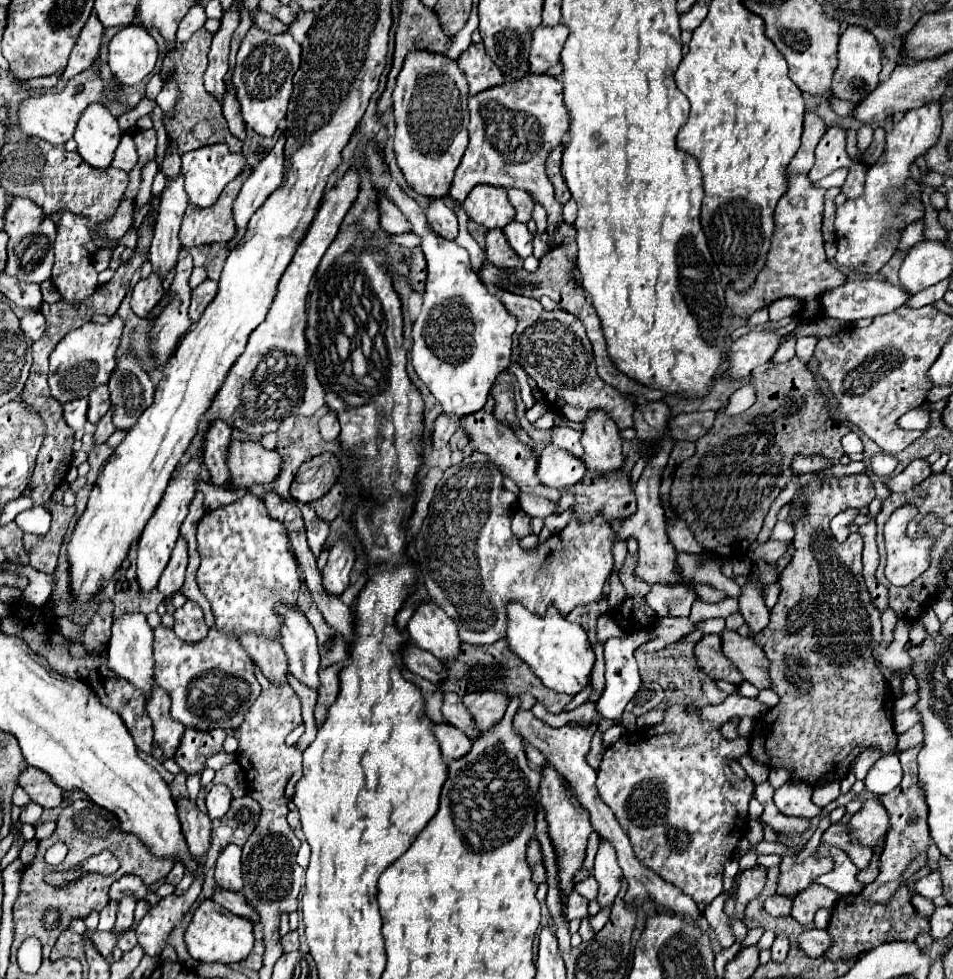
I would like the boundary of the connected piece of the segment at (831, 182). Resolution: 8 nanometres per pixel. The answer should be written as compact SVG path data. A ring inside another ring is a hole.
M847 167L839 168L839 170L835 170L833 174L825 176L823 180L815 182L815 186L817 186L817 188L831 188L831 186L841 186L841 184L845 182L847 174L849 174L849 168Z

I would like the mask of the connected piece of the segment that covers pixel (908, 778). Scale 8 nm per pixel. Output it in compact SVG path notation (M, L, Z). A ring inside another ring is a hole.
M917 744L905 752L899 752L899 760L903 766L903 780L893 792L881 796L881 802L889 812L889 830L885 836L885 850L883 850L881 862L879 862L879 866L881 866L879 876L869 886L865 886L861 892L871 902L887 902L893 896L893 892L899 888L899 880L901 880L901 874L907 868L907 864L915 856L919 856L923 850L927 850L927 846L931 842L929 826L927 826L927 802L923 798L923 788L919 786L919 780L917 780L917 754L919 754L921 746L923 744Z

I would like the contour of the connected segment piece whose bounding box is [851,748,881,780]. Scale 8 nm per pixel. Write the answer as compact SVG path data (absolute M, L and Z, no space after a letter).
M869 748L861 753L852 765L852 772L857 780L863 780L869 769L875 762L881 758L881 752L878 749Z

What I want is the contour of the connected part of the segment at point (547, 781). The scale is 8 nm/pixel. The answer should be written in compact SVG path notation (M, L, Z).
M545 764L543 770L541 770L539 798L541 798L541 804L545 808L545 816L547 816L547 822L549 822L549 836L553 840L553 846L555 846L555 852L557 852L557 862L561 866L561 870L559 870L561 890L567 898L567 894L573 890L573 876L583 864L587 838L589 838L593 826L589 822L589 812L581 806L581 802L573 794L569 782L551 764Z

